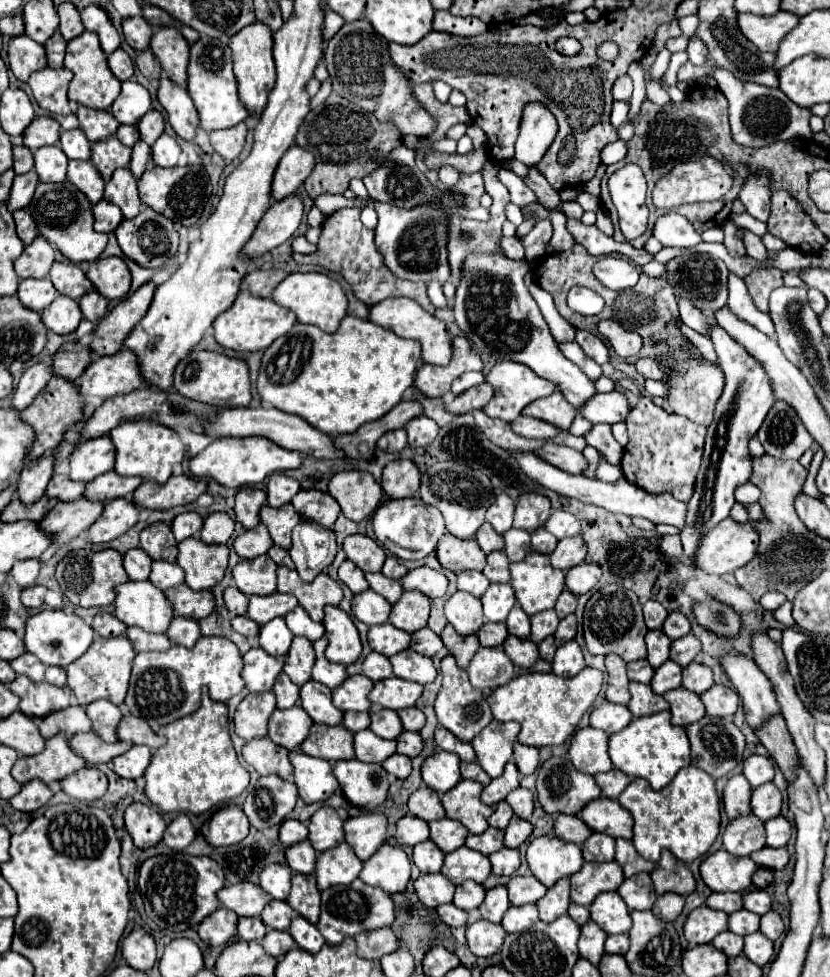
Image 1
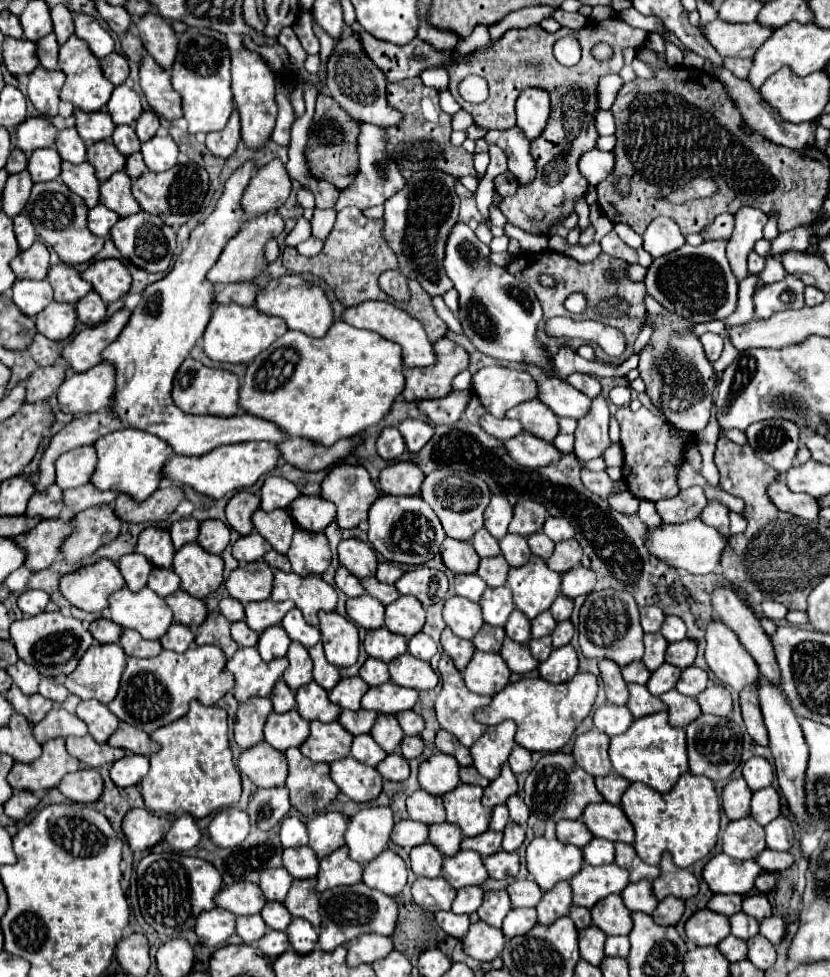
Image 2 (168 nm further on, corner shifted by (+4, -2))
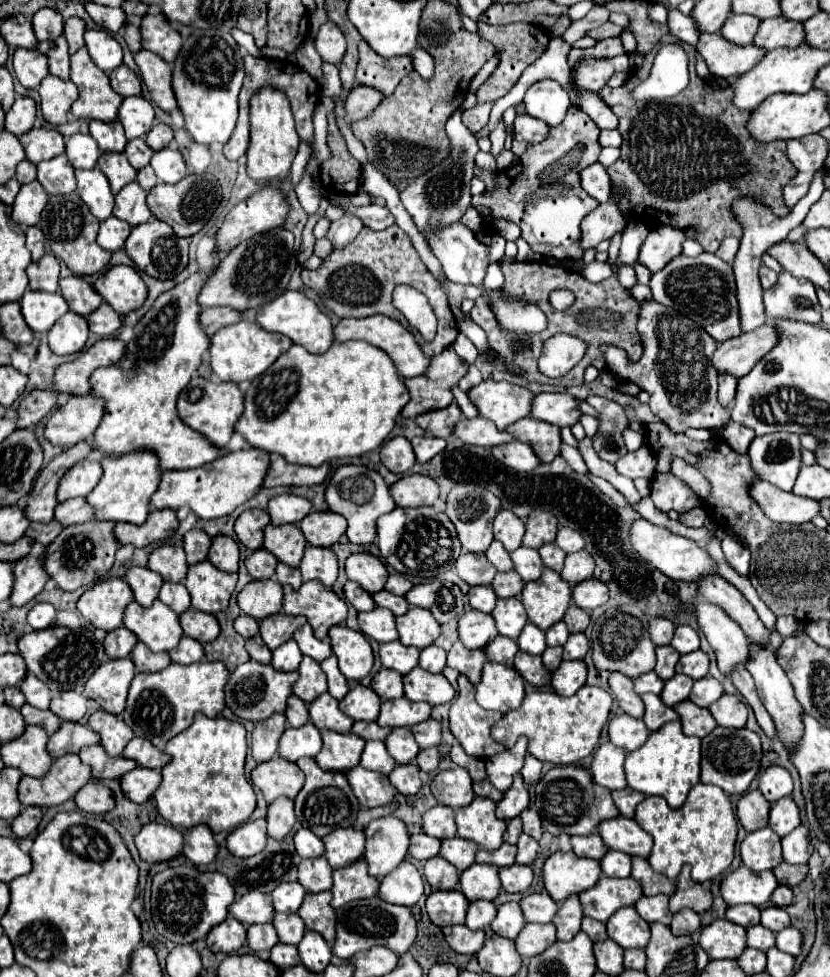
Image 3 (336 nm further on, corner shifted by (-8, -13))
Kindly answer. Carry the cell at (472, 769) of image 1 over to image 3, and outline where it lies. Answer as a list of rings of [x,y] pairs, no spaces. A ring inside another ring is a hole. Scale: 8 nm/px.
[[[483,779],[483,781],[479,781],[479,783],[473,783],[473,791],[475,791],[475,795],[479,795],[479,797],[489,797],[489,799],[493,799],[493,801],[501,801],[501,797],[503,797],[503,793],[497,791],[487,779]]]

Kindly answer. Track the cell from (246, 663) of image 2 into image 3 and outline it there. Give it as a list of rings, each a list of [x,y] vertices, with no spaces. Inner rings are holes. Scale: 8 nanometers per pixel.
[[[247,661],[239,665],[227,679],[225,685],[225,703],[227,707],[241,719],[263,721],[273,713],[283,713],[287,707],[287,699],[291,695],[291,687],[297,681],[297,671],[283,673],[275,671],[271,665],[261,665],[257,661]]]

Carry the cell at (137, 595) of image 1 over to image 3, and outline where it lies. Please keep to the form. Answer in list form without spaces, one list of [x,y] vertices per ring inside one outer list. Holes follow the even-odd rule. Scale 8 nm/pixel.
[[[159,599],[149,609],[141,607],[137,601],[129,603],[125,609],[125,627],[153,651],[171,651],[183,637],[177,613]]]

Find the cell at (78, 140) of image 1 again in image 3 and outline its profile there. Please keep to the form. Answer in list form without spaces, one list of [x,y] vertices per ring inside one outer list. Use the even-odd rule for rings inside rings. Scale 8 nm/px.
[[[77,133],[77,135],[69,137],[65,155],[69,157],[69,161],[75,169],[93,169],[101,151],[99,151],[97,143],[93,143],[91,135]]]

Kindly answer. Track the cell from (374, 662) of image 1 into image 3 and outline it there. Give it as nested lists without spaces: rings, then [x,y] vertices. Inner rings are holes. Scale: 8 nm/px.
[[[381,669],[373,681],[371,681],[371,687],[373,691],[383,699],[397,699],[397,697],[403,697],[403,675],[397,673],[395,669]]]

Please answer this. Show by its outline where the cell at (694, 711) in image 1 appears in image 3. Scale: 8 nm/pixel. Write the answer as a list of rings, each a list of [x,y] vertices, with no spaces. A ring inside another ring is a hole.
[[[681,701],[673,709],[679,713],[679,719],[683,723],[685,735],[705,737],[705,735],[709,735],[717,727],[717,723],[715,723],[713,715],[709,713],[709,709],[697,707],[691,701]]]

